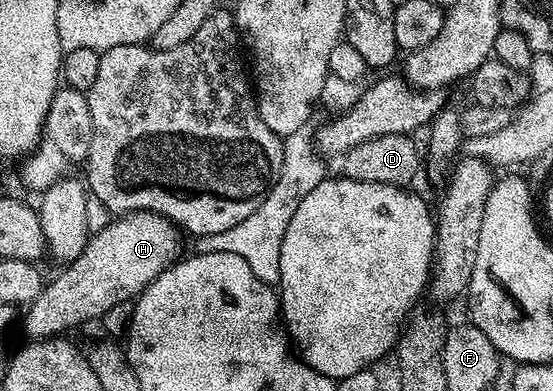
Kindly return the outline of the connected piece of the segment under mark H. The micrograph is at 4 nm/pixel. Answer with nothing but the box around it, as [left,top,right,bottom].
[24,211,182,339]

